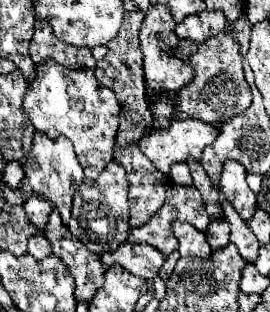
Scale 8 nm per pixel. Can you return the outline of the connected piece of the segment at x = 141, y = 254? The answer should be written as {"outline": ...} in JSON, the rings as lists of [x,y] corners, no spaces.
{"outline":[[[124,243],[114,253],[104,253],[100,259],[106,267],[118,263],[132,275],[152,281],[158,275],[166,255],[144,243]]]}

